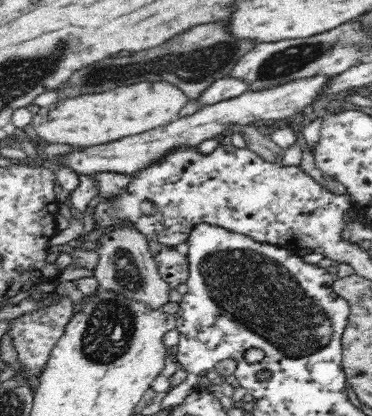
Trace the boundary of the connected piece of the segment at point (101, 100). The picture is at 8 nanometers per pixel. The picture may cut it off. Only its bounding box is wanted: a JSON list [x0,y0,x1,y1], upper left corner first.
[32,81,189,145]

